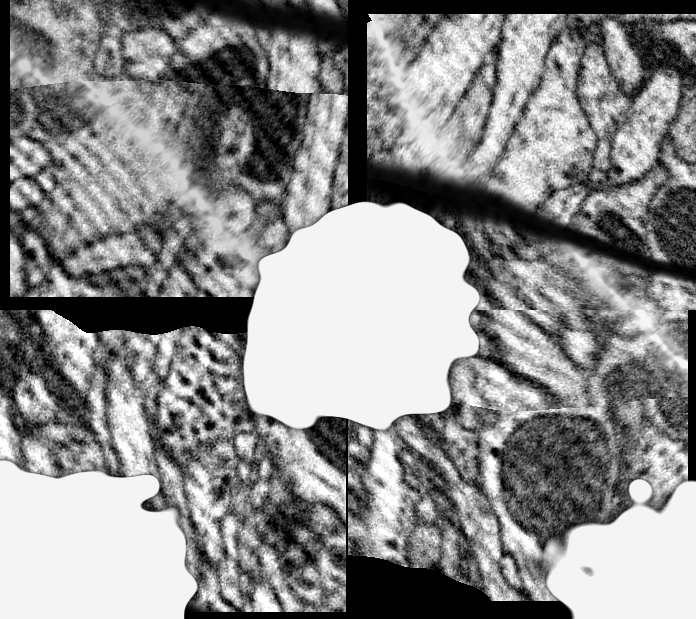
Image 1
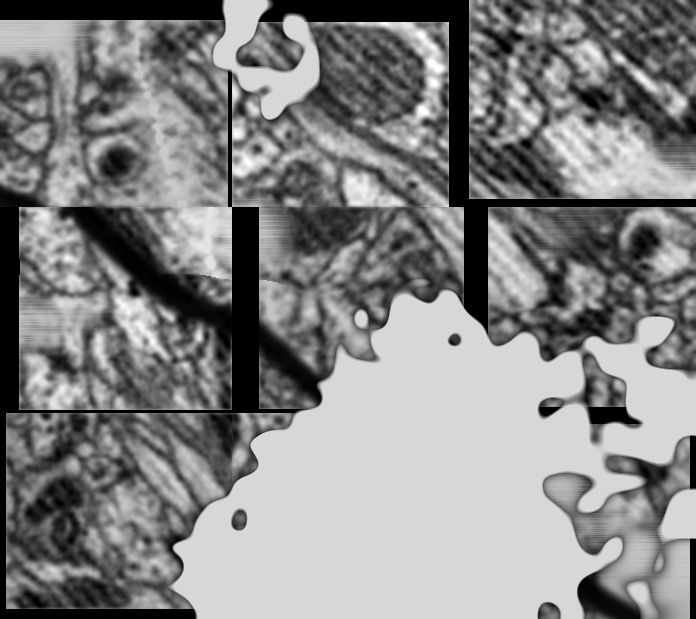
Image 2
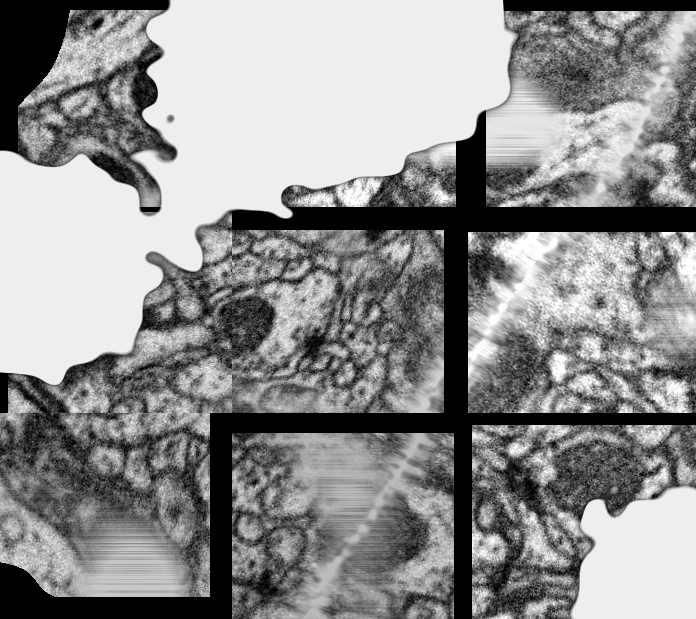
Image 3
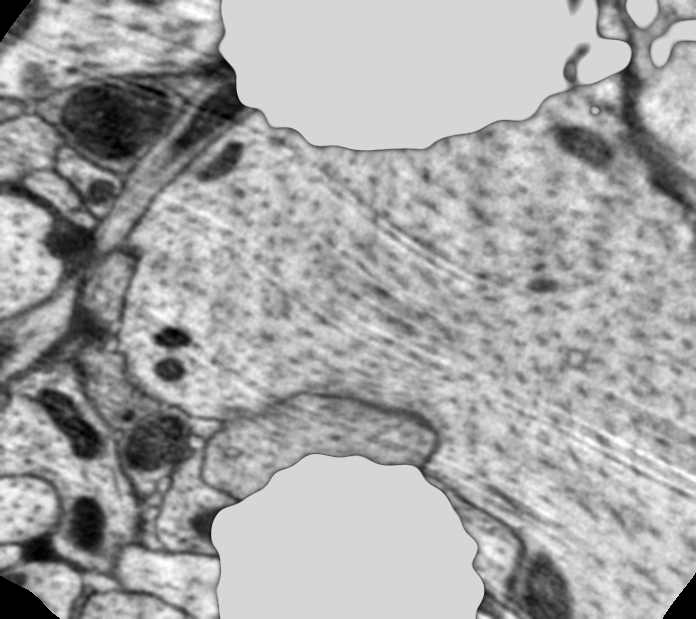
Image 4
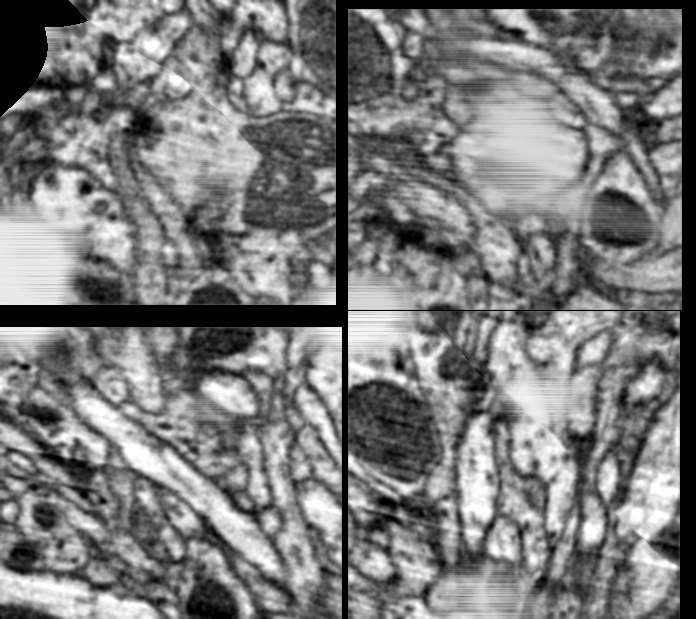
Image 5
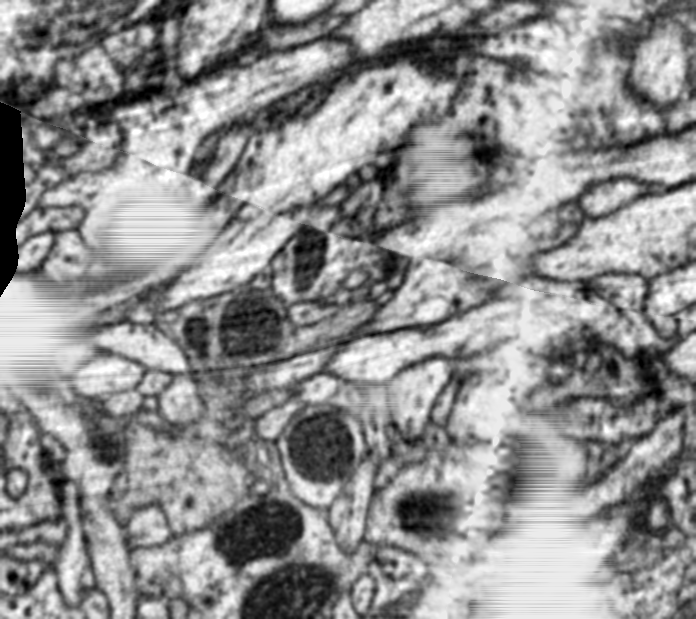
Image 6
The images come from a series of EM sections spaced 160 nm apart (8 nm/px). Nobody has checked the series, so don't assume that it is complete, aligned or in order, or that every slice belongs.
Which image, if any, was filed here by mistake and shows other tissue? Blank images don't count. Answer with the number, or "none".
4

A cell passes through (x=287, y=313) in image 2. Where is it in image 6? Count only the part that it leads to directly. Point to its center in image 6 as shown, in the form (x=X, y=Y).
(x=267, y=426)

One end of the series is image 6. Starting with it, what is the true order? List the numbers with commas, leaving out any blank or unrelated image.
6, 2, 1, 5, 3

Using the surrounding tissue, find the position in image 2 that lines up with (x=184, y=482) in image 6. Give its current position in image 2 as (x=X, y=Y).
(x=151, y=201)

